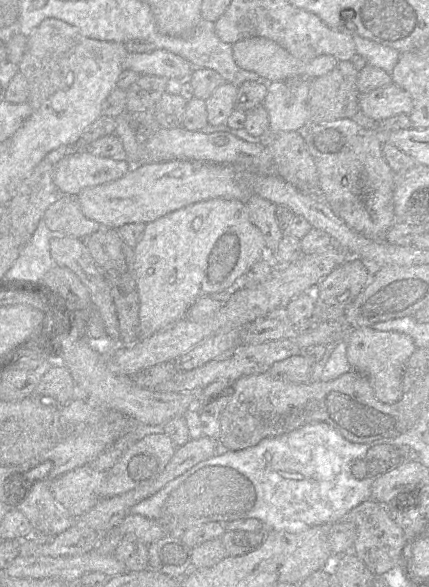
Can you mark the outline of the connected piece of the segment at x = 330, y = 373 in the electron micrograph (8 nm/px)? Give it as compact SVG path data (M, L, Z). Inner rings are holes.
M347 340L337 345L328 345L322 359L312 366L309 382L328 382L352 370L347 360Z

